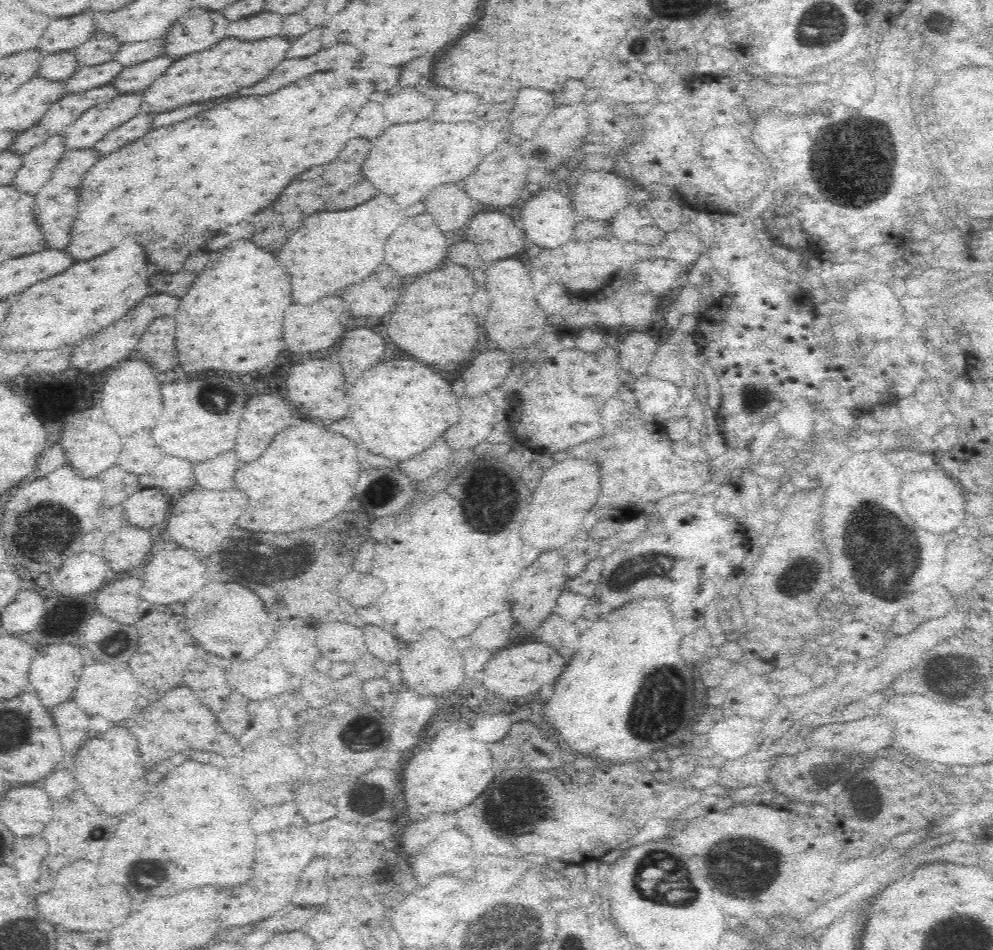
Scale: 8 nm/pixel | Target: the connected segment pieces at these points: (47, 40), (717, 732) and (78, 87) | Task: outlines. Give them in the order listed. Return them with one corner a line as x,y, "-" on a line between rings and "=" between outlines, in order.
74,16
66,20
52,20
44,36
40,38
38,50
52,52
70,51
92,36
92,16
=
740,716
718,720
708,732
708,742
714,752
724,758
738,758
750,752
762,730
762,722
=
115,59
95,65
79,64
76,72
64,80
65,93
80,93
111,84
123,66

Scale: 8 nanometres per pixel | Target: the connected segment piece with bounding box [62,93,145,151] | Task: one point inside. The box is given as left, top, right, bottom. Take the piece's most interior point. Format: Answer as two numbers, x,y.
93,126

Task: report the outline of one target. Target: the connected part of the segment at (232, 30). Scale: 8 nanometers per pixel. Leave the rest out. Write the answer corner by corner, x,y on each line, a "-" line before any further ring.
266,10
252,17
232,22
228,26
230,37
248,41
283,34
284,18

